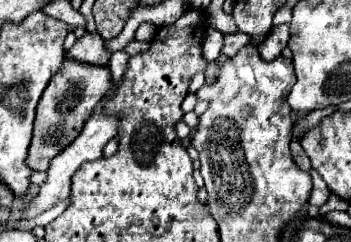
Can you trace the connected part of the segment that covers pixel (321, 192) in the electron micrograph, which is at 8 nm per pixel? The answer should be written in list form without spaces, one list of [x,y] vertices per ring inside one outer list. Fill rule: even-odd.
[[[310,170],[310,176],[312,176],[312,180],[314,180],[314,188],[312,188],[312,194],[310,194],[308,204],[312,204],[312,206],[322,206],[322,204],[326,204],[328,196],[330,196],[330,190],[328,190],[326,182],[322,180],[322,176],[320,176],[316,170]]]

